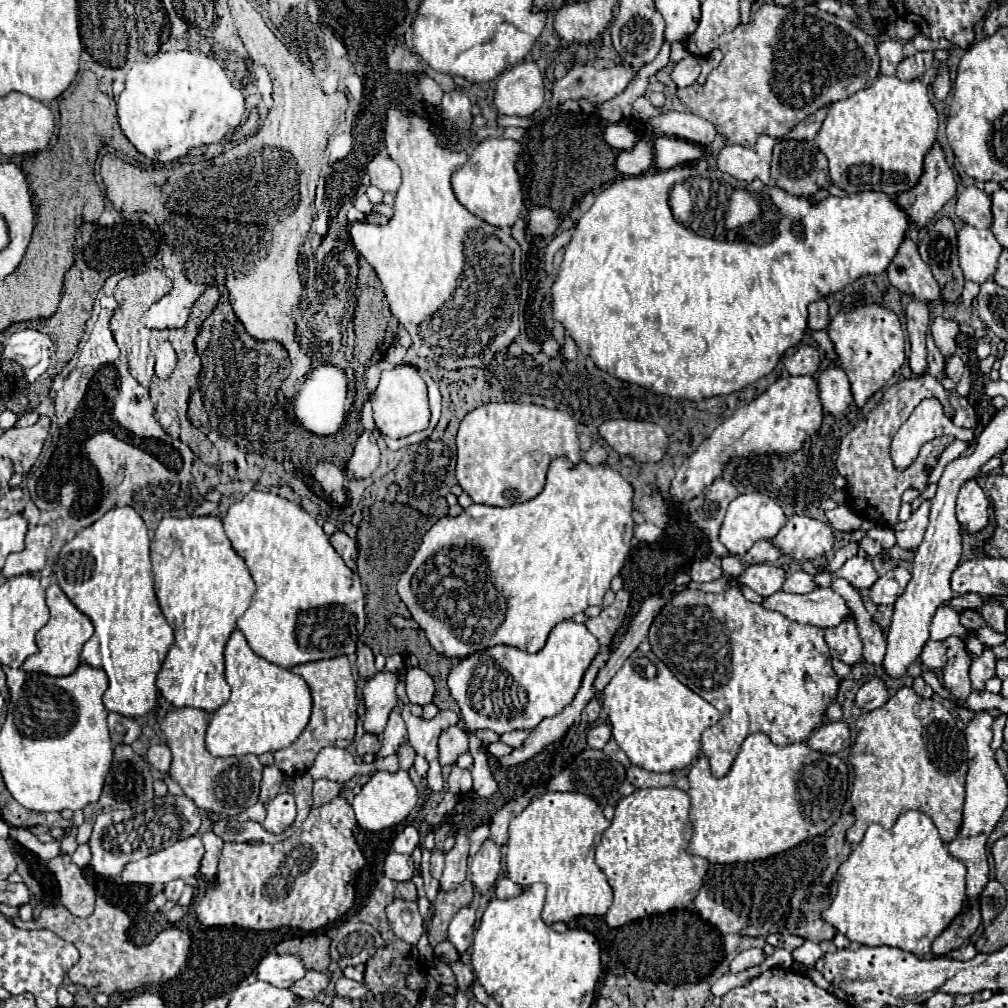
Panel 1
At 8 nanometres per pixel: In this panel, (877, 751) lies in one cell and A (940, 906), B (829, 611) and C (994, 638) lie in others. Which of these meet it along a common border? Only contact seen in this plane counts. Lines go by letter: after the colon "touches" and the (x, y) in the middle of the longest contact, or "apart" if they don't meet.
A: touches (896, 820)
B: apart
C: apart

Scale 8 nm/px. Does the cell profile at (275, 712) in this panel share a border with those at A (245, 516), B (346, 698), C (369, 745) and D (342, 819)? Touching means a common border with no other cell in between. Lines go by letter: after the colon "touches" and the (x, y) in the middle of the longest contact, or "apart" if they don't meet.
A: touches (257, 653)
B: touches (310, 712)
C: apart
D: apart

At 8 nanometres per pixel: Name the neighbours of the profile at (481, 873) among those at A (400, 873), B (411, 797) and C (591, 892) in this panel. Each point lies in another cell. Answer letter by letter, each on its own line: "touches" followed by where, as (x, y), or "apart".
A: apart
B: apart
C: touches (502, 862)

